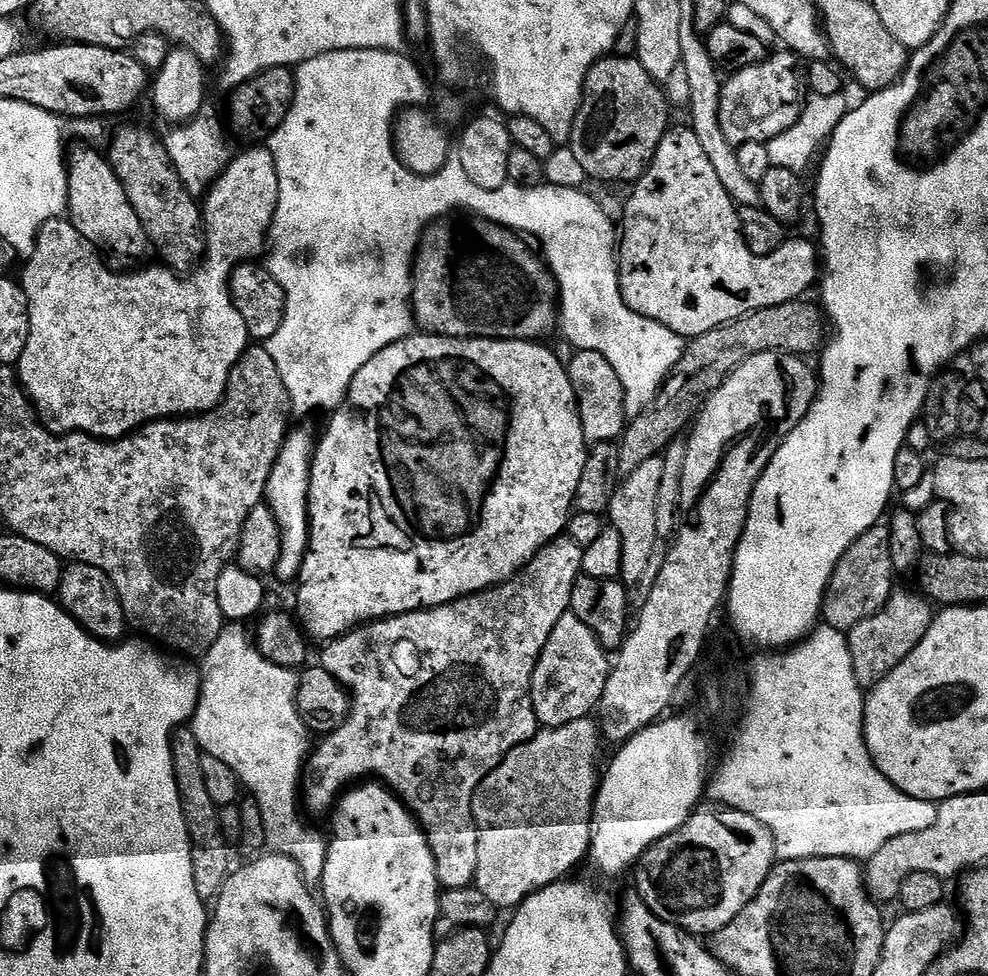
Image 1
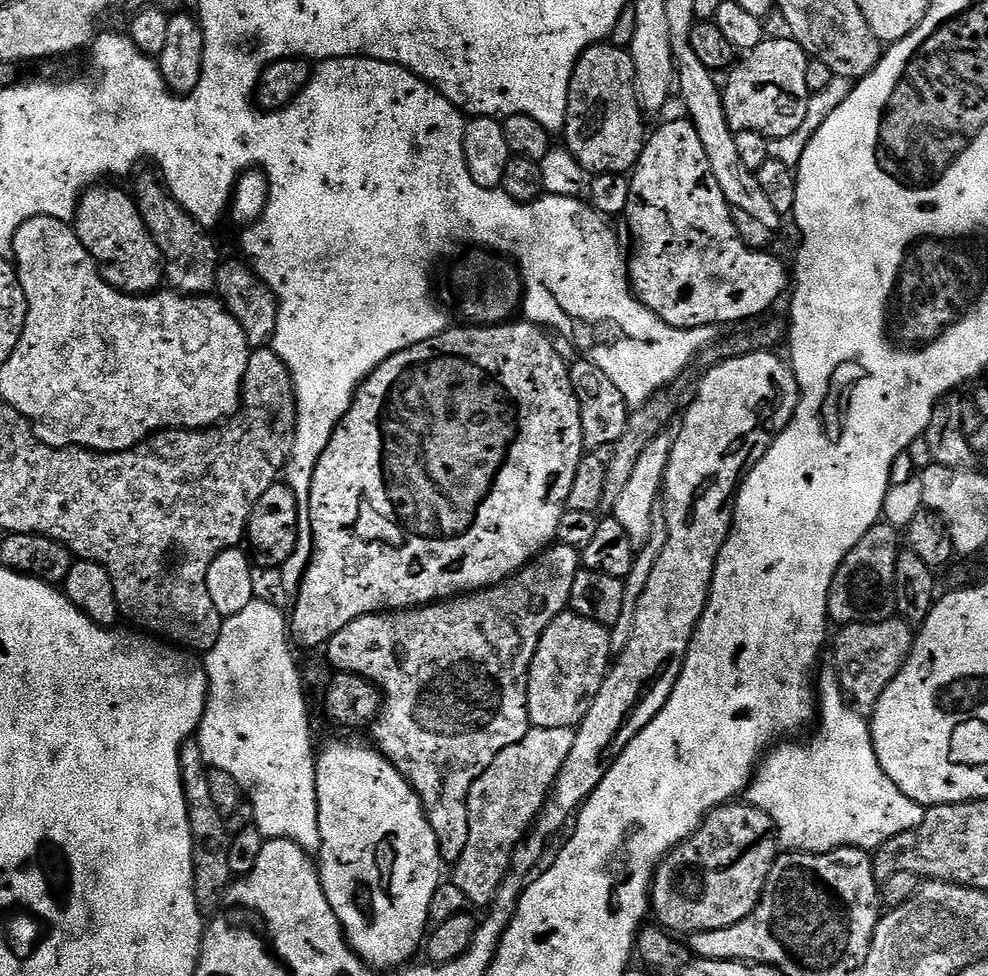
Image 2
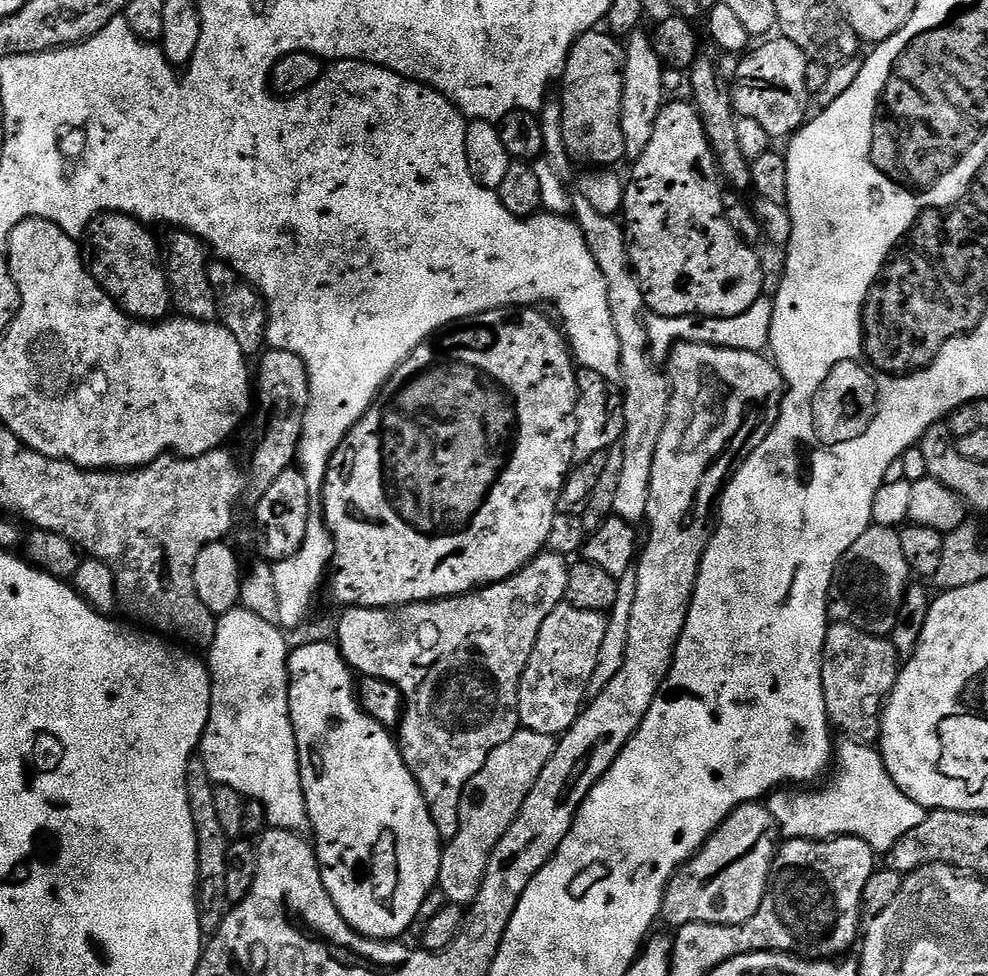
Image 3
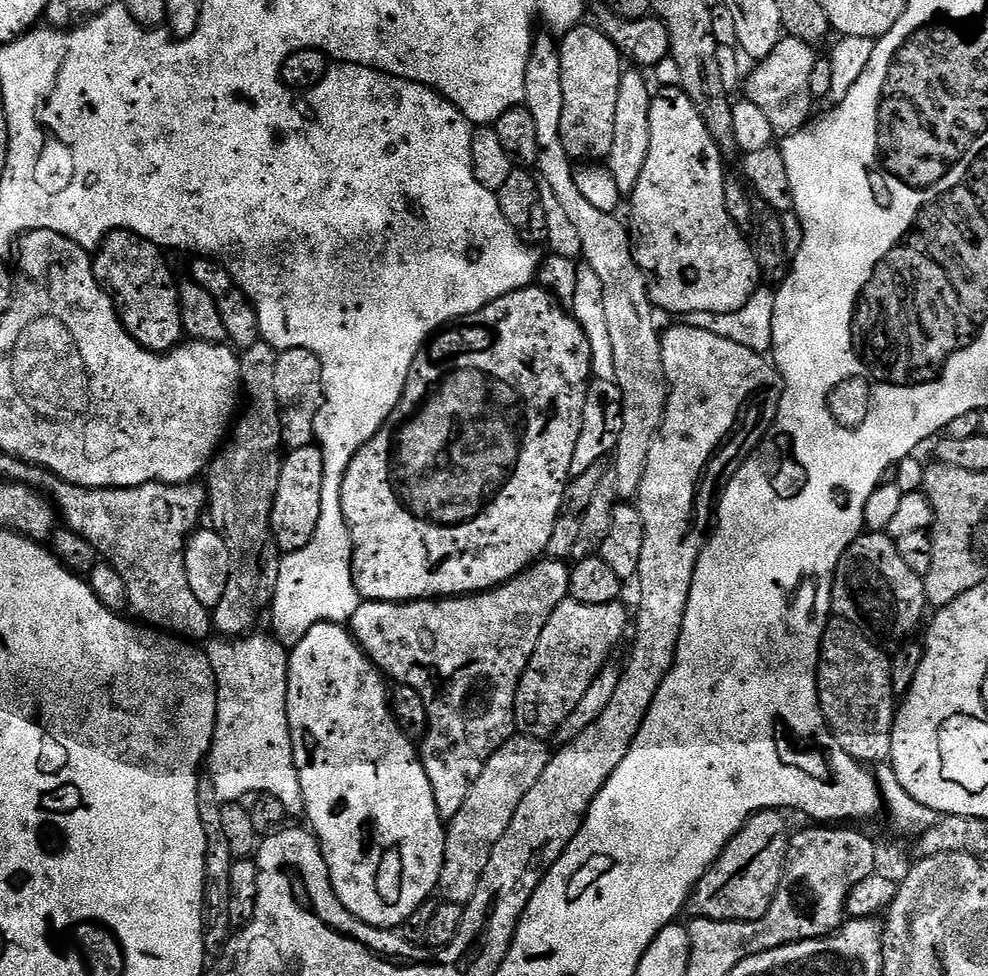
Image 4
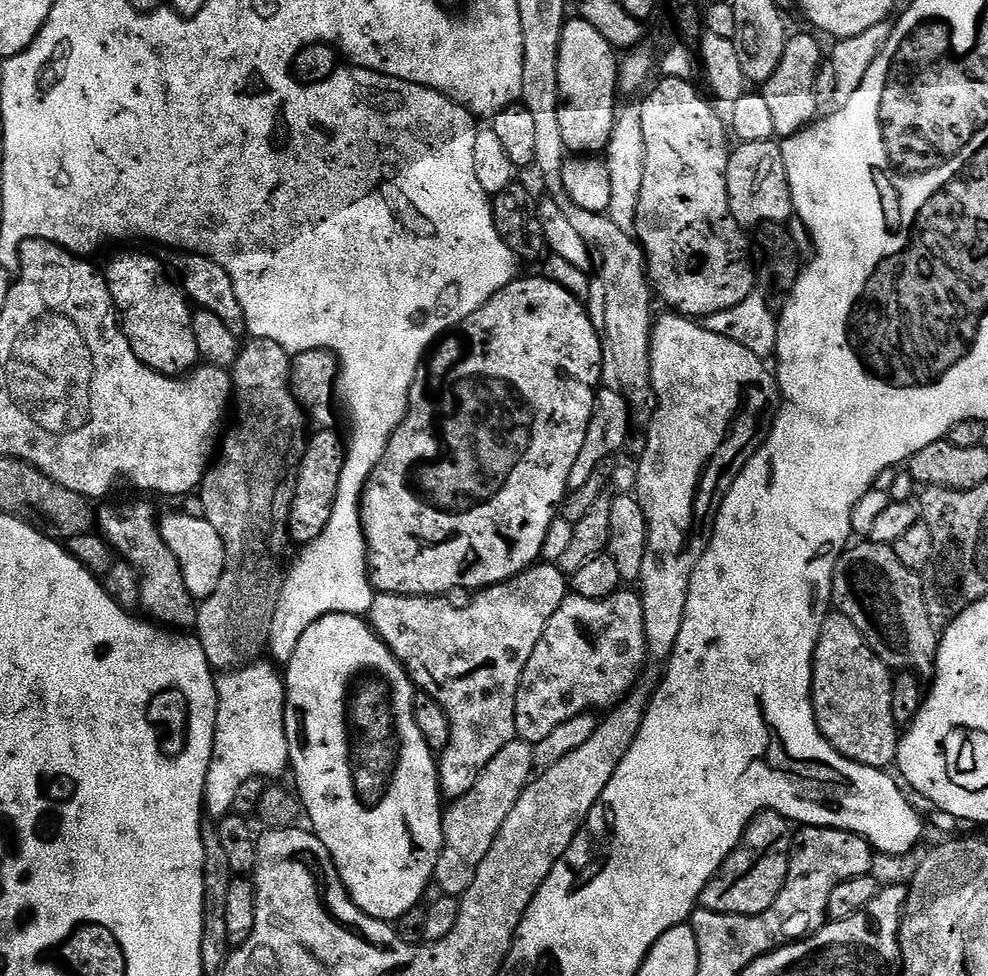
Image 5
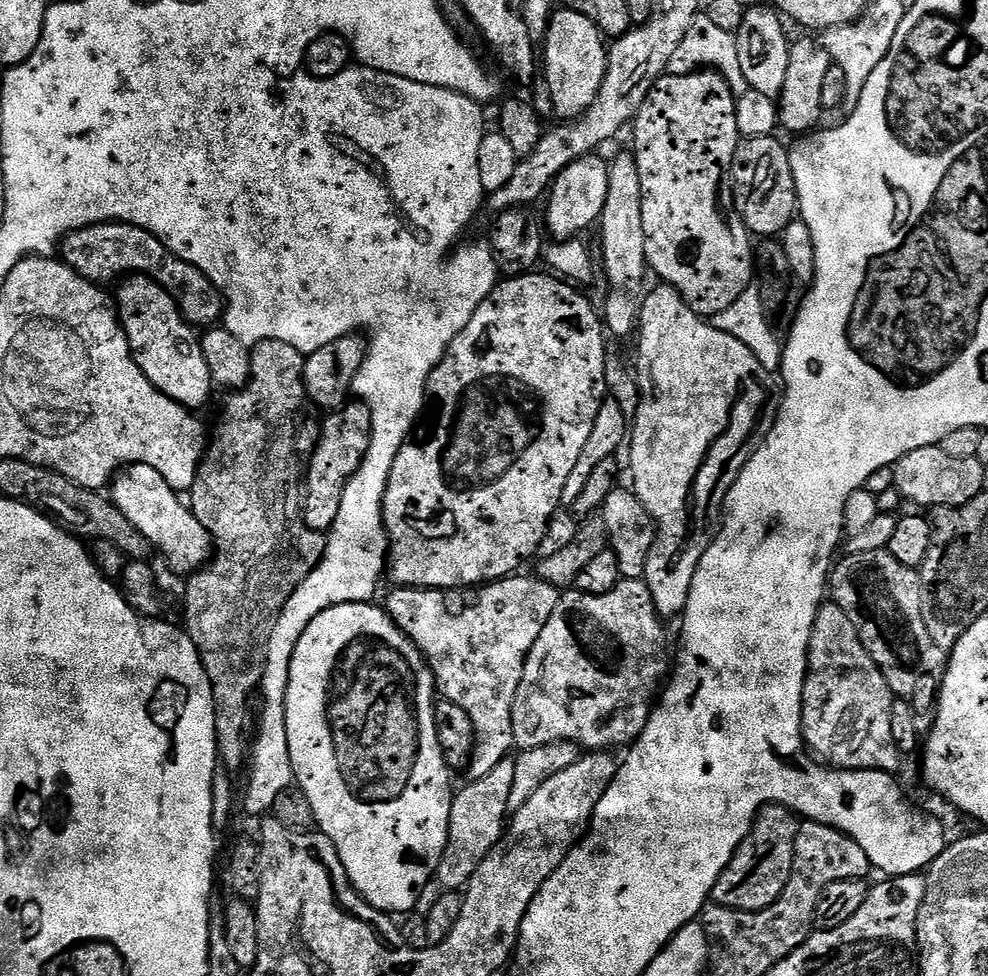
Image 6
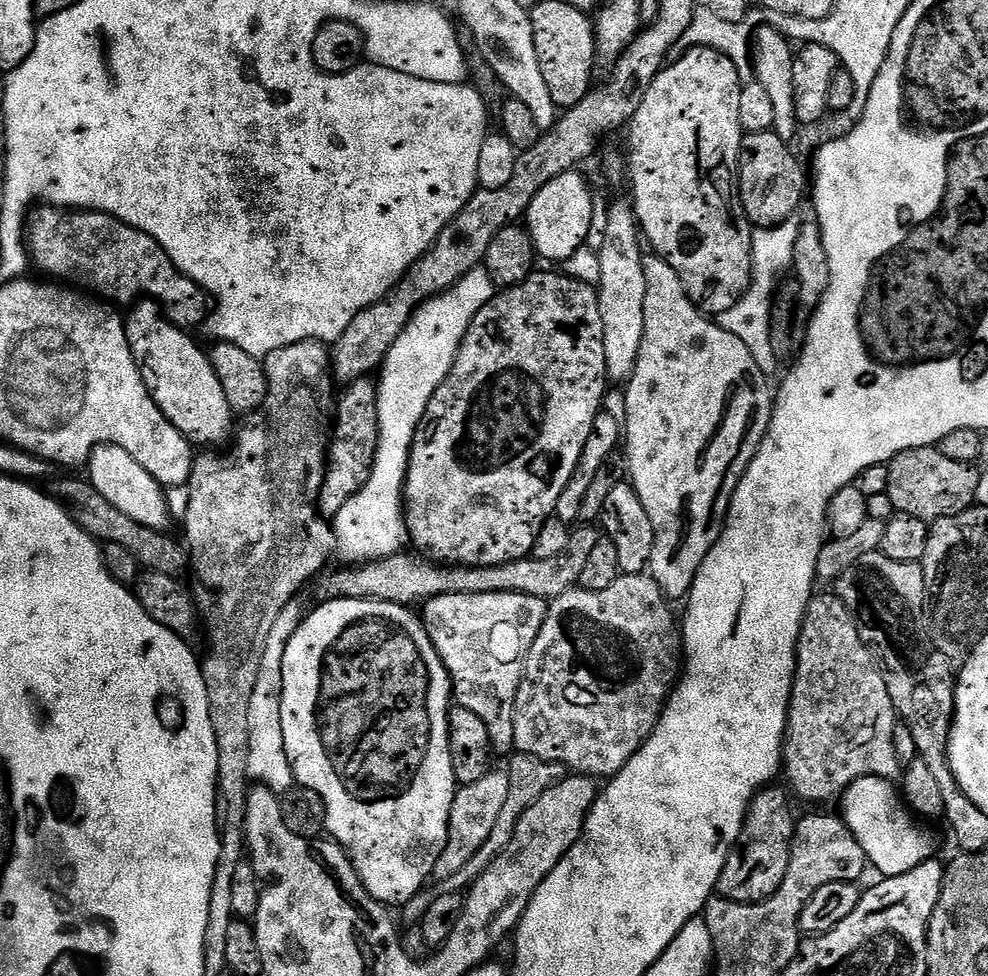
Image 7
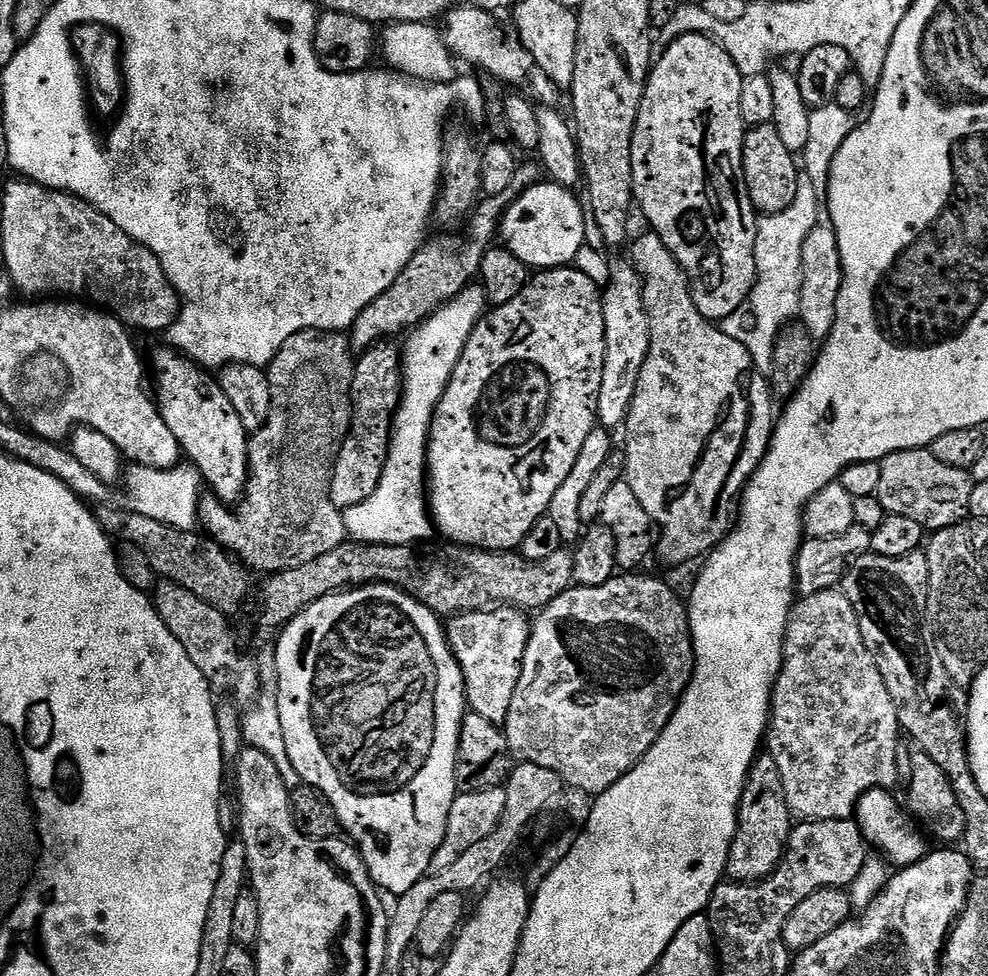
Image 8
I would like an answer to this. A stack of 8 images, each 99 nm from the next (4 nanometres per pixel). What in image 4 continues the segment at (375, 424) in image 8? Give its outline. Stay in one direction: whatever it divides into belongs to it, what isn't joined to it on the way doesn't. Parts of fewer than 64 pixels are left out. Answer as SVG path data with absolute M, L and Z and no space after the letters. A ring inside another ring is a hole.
M315 443L307 444L301 448L293 448L283 457L284 465L280 471L280 478L278 480L278 494L274 496L274 506L270 514L270 526L274 534L274 542L280 547L281 553L287 554L290 552L297 552L302 550L302 546L306 546L306 542L310 542L310 538L314 538L314 530L318 530L318 514L322 514L322 478L324 477L324 451Z

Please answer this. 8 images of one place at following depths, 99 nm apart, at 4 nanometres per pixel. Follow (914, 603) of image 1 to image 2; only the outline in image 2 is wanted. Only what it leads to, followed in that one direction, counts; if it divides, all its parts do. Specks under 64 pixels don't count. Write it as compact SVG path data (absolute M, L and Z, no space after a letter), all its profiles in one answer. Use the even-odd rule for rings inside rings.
M893 618L877 624L857 622L846 624L839 629L836 636L836 665L834 671L839 679L845 696L861 713L871 713L878 698L890 686L890 682L902 670L912 653L914 639L913 625L905 620Z

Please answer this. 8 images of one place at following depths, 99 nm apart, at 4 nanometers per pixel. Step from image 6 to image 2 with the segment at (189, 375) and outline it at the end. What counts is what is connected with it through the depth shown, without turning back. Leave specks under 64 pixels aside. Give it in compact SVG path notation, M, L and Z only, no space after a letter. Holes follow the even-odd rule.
M108 188L105 192L92 191L96 190L85 191L81 196L80 204L76 207L74 227L82 246L96 259L100 277L111 288L123 292L126 296L147 296L157 291L165 283L164 256L158 250L158 242L154 242L135 199L129 193L127 196L120 188Z

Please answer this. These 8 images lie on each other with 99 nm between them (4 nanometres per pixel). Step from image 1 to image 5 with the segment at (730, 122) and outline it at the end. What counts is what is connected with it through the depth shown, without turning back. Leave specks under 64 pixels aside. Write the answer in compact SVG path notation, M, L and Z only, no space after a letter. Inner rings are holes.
M811 31L808 32L800 32L797 36L789 35L785 39L782 60L778 62L778 68L774 70L772 76L762 85L762 94L774 117L776 136L780 138L787 138L795 132L804 131L818 116L814 78L820 69L822 57L820 57L820 44L815 40L817 37Z

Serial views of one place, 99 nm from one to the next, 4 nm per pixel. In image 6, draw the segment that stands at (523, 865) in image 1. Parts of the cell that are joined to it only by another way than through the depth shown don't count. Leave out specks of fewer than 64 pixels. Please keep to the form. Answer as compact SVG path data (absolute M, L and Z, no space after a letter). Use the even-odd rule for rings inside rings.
M509 758L498 762L498 766L494 766L494 770L490 770L490 774L486 774L486 778L478 778L471 782L465 783L465 788L455 793L450 806L450 826L448 827L448 841L446 842L446 850L440 859L440 865L436 868L434 877L435 883L441 889L449 892L460 892L467 889L469 882L474 878L474 874L478 870L478 866L482 866L482 862L486 858L486 854L490 854L490 850L496 847L496 843L500 841L504 835L506 821L509 819L508 803L510 802L510 789L514 783L514 759Z

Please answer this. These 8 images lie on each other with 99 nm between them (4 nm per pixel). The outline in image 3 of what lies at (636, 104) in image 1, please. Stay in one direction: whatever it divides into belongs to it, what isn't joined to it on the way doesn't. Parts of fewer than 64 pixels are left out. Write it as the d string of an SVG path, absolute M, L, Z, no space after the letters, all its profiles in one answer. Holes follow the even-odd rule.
M593 30L591 32L583 32L574 42L574 46L568 55L568 61L564 67L562 83L559 85L559 87L561 86L560 97L558 97L558 103L562 110L562 138L564 139L564 149L568 152L569 157L571 157L573 161L579 162L579 160L581 160L582 163L588 164L584 166L616 166L616 163L618 163L620 159L625 159L624 135L622 134L622 94L624 93L625 51L625 45L621 43L617 37L604 30Z

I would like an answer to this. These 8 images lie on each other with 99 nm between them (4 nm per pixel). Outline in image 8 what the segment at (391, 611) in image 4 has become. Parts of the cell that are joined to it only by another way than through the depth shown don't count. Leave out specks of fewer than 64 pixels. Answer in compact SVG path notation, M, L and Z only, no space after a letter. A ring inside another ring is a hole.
M497 606L482 612L461 612L446 624L448 644L462 670L467 707L501 726L506 722L506 714L510 714L510 698L514 698L532 633L529 617L524 616L527 615L521 609Z

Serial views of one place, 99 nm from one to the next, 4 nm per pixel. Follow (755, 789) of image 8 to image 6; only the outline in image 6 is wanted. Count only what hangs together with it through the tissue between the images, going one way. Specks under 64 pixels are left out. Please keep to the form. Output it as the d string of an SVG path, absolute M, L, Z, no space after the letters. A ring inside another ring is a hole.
M765 804L752 821L752 829L748 836L738 846L736 853L730 858L730 862L722 870L718 882L714 886L711 899L723 908L733 908L743 912L760 912L766 906L770 906L786 890L786 882L792 877L794 866L794 846L796 845L797 817L788 808L780 804Z

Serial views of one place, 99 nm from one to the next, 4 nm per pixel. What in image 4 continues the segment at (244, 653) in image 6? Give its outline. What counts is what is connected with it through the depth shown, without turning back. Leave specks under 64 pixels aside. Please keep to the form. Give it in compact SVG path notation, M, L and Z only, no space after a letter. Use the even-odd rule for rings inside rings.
M263 342L243 349L240 383L246 403L226 443L206 469L206 508L210 516L212 512L211 527L224 537L230 550L230 582L226 582L222 602L218 602L211 613L215 631L224 638L249 635L255 629L252 627L260 611L271 605L278 586L282 553L274 542L270 526L274 496L278 494L278 480L284 465L284 418L278 394L274 394L277 355L277 349Z

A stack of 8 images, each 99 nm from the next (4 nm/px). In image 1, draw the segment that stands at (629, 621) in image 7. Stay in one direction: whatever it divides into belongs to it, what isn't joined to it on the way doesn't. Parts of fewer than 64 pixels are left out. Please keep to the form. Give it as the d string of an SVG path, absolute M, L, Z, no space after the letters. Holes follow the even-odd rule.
M570 610L562 618L558 618L558 626L550 630L550 638L546 638L546 646L542 646L542 654L534 666L532 675L532 705L537 725L544 728L566 726L570 722L589 719L599 709L600 699L606 690L610 656L598 642L594 630L586 626L586 622L576 617Z

